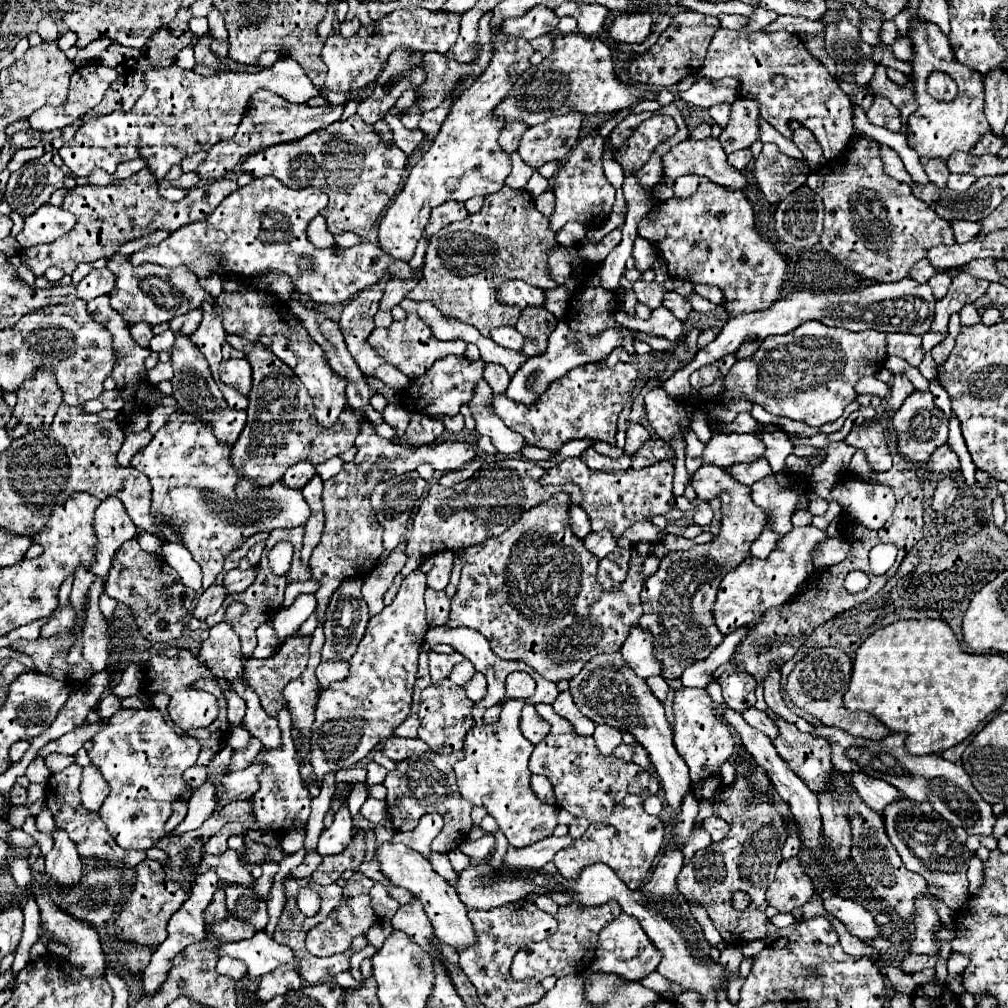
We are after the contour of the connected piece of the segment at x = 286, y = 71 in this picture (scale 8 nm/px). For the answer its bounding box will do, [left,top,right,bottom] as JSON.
[59,58,320,180]

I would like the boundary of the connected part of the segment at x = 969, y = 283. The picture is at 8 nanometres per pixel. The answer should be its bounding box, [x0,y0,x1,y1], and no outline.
[931,270,989,334]

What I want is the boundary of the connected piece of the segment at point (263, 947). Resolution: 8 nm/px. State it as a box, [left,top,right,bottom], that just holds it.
[219,930,297,978]

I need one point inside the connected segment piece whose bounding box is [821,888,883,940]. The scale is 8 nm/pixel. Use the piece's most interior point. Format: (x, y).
(859, 922)

